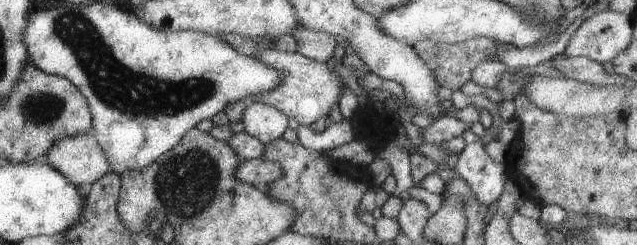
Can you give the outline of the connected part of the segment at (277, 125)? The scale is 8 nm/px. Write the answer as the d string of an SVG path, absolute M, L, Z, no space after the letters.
M249 102L240 118L242 132L266 144L281 136L288 126L287 116L262 102Z

